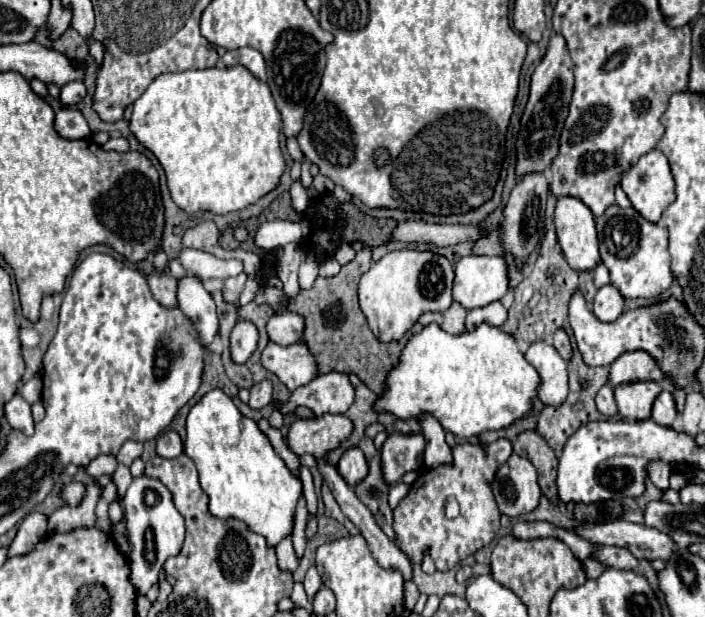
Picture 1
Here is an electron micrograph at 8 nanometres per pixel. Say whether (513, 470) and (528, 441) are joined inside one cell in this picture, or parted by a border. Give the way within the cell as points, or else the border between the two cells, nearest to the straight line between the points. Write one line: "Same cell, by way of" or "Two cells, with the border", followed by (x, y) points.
Two cells, with the border (513, 453), (520, 457), (525, 457), (532, 462), (532, 465), (534, 465), (538, 472), (542, 496)

